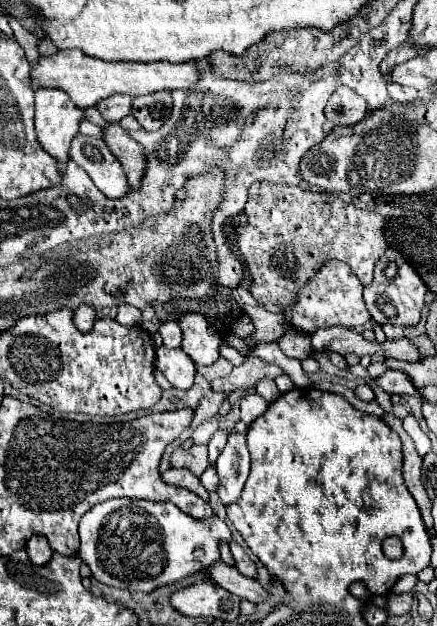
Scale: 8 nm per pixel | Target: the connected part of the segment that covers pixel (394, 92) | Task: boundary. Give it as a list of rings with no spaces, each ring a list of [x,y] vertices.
[[[387,81],[387,91],[389,91],[389,97],[395,99],[395,101],[401,101],[401,103],[411,103],[417,99],[417,91],[413,87],[405,87],[405,85],[397,85],[393,81]]]

